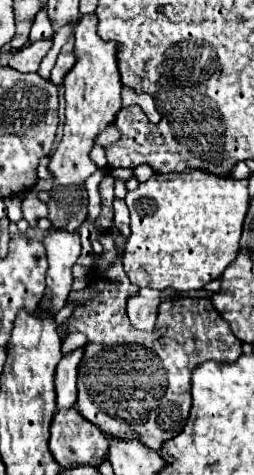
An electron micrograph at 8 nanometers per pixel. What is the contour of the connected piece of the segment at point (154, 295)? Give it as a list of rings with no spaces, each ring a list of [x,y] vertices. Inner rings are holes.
[[[143,288],[139,290],[137,296],[129,298],[127,302],[127,314],[129,320],[135,328],[139,330],[153,330],[155,326],[155,314],[157,314],[158,305],[164,300],[173,300],[175,296],[193,296],[195,292],[185,292],[177,294],[175,290],[153,290],[153,288]]]

